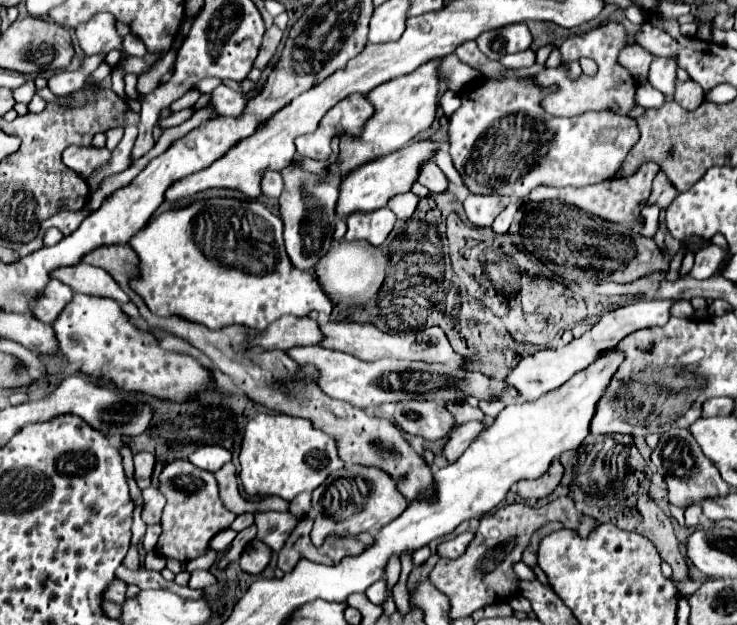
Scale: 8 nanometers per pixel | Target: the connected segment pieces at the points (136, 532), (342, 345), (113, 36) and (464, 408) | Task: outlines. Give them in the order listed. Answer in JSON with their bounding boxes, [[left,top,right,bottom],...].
[[131,506,147,548],[319,322,465,366],[75,12,129,57],[445,402,485,426]]

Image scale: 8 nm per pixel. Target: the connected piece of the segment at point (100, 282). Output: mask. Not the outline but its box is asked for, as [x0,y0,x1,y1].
[51,262,125,300]

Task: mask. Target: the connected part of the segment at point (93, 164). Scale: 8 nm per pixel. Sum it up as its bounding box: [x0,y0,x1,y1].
[63,146,111,178]

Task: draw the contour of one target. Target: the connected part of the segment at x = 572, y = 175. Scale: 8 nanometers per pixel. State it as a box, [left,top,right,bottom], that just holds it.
[449,40,639,200]

